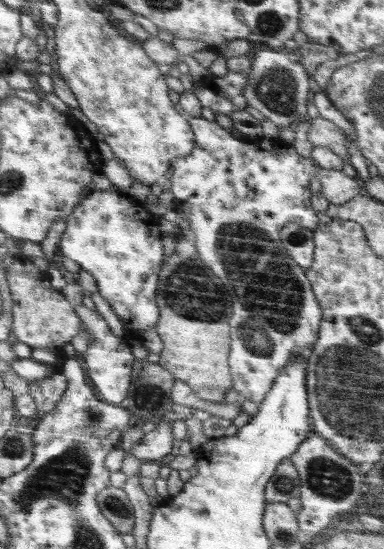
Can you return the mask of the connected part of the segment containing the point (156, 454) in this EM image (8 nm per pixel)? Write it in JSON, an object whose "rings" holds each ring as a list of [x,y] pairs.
{"rings":[[[168,417],[163,418],[153,431],[145,433],[139,444],[132,447],[130,455],[143,461],[161,460],[167,456],[174,440],[171,433],[172,422]]]}

